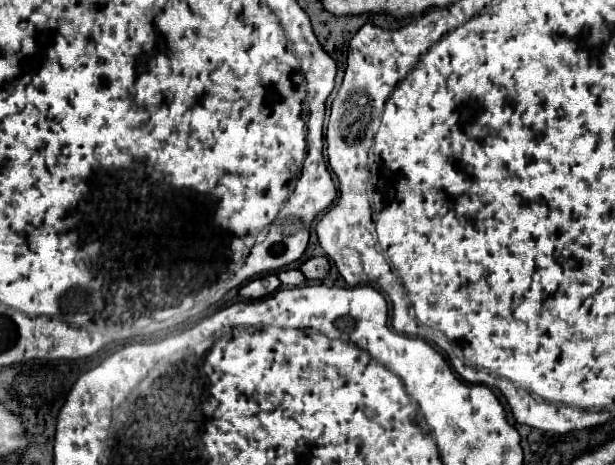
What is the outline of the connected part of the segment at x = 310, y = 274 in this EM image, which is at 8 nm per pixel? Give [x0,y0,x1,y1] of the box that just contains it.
[300,257,330,281]

